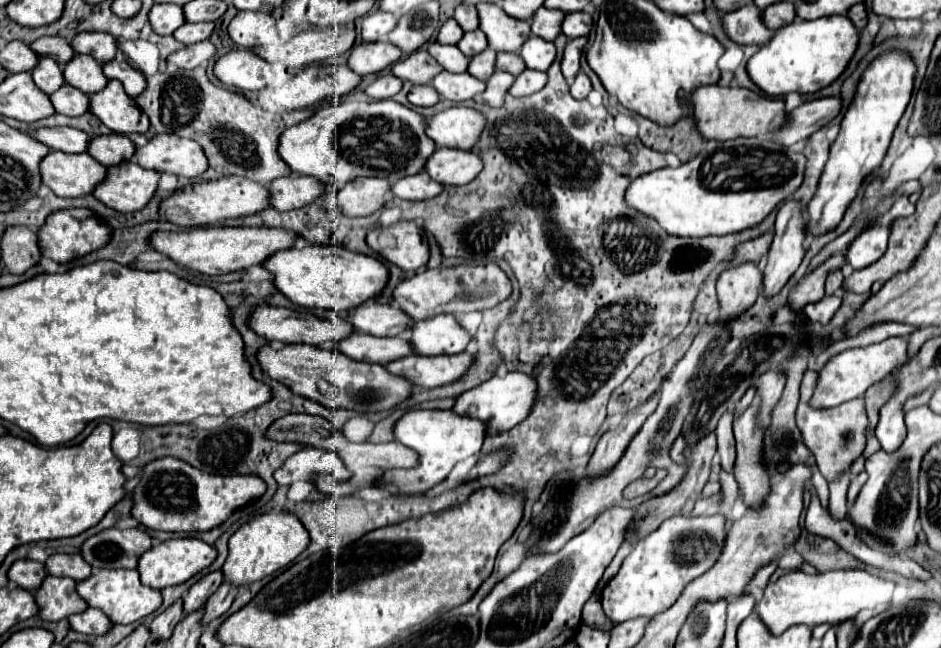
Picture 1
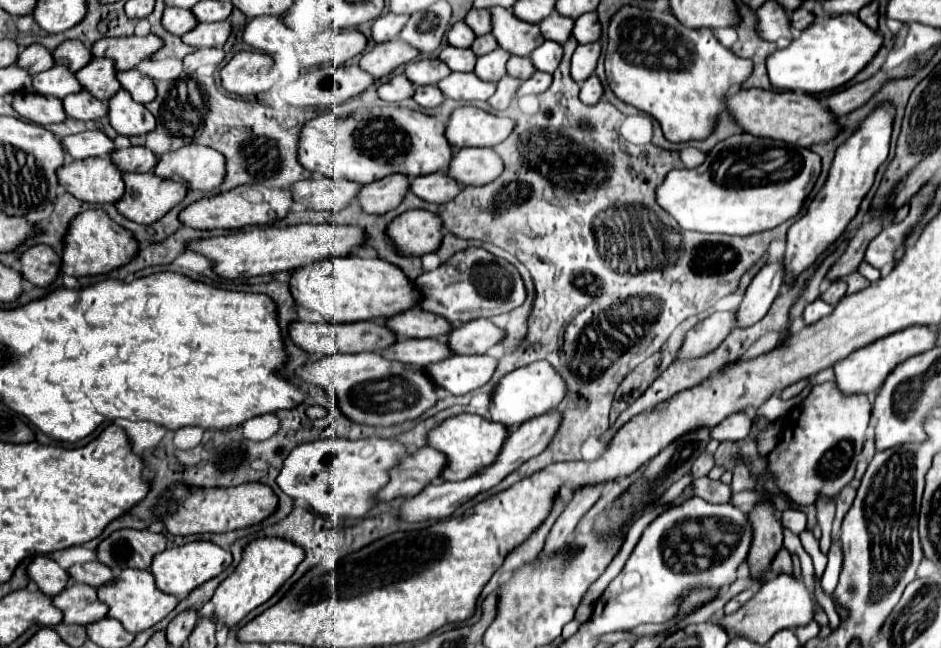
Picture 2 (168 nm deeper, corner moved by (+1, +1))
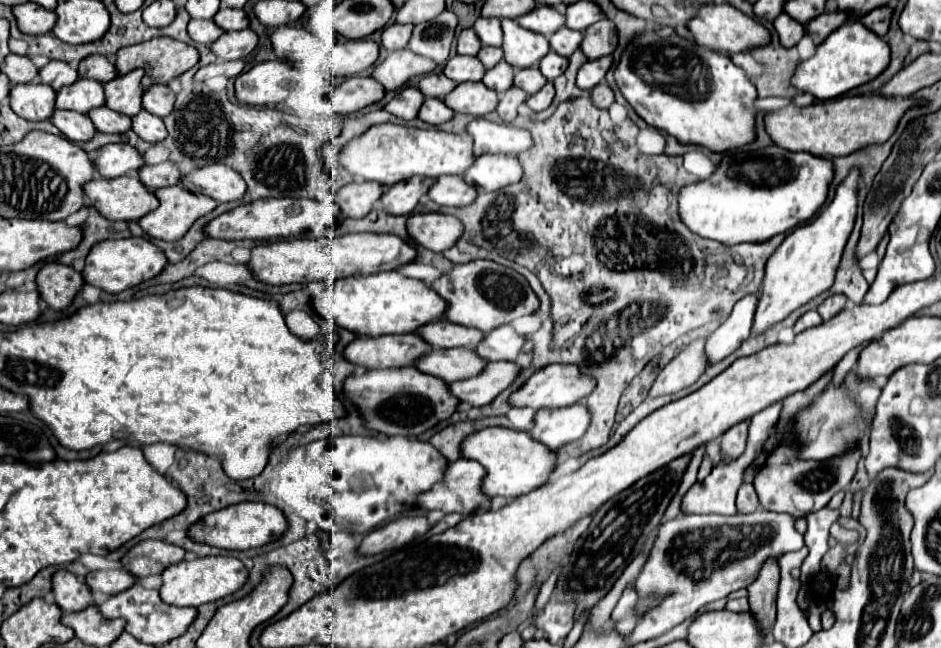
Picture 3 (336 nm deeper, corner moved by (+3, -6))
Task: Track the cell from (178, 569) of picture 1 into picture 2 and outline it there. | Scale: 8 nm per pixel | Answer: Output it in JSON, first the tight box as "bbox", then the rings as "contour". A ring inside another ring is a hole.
{"bbox":[149,541,233,597],"contour":[[[191,541],[191,543],[179,545],[179,547],[169,547],[163,553],[157,553],[153,557],[149,571],[153,573],[155,585],[159,591],[175,595],[175,597],[185,597],[197,585],[219,575],[227,565],[231,565],[231,561],[233,561],[231,553],[221,549],[219,545],[215,545],[211,541]]]}

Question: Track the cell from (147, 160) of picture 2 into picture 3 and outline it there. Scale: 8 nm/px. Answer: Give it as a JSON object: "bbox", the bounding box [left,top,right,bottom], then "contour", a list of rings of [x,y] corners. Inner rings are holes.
{"bbox":[139,162,183,190],"contour":[[[163,162],[157,166],[143,166],[139,170],[139,178],[149,186],[151,190],[165,188],[165,186],[177,186],[179,178],[183,178],[183,172],[173,162]]]}

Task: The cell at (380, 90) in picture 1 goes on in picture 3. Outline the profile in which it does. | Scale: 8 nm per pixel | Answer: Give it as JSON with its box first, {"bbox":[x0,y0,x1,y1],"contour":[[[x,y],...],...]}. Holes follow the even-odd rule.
{"bbox":[385,86,423,120],"contour":[[[405,86],[403,90],[399,90],[393,100],[389,100],[385,104],[385,110],[391,112],[393,116],[401,118],[401,120],[413,120],[419,114],[419,106],[423,104],[423,92],[419,92],[415,86]]]}

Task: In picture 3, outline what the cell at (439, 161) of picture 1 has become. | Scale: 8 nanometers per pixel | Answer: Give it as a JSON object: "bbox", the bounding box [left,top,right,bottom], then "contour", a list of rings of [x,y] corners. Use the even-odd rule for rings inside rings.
{"bbox":[463,154,523,192],"contour":[[[483,154],[463,174],[463,178],[477,186],[479,192],[493,192],[519,182],[523,168],[513,154]]]}

